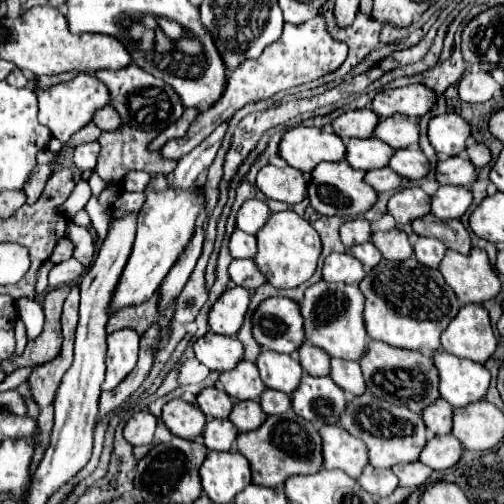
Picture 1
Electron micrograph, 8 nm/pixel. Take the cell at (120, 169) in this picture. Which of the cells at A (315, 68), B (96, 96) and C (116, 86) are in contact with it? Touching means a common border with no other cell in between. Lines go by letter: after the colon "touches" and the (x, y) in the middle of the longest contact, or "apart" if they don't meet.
A: touches (167, 158)
B: apart
C: touches (139, 129)

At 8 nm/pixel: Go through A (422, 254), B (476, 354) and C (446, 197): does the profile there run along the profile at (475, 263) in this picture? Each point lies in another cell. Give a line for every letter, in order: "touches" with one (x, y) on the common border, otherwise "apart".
A: touches (442, 258)
B: touches (472, 303)
C: apart

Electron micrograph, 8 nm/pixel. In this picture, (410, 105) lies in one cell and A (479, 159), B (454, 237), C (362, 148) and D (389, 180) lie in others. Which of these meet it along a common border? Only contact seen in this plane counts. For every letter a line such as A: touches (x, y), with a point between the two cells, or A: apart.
A: apart
B: apart
C: apart
D: apart

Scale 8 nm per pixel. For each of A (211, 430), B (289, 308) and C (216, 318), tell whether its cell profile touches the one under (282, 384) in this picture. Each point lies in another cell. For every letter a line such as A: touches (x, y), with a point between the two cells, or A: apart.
A: apart
B: touches (277, 351)
C: apart

